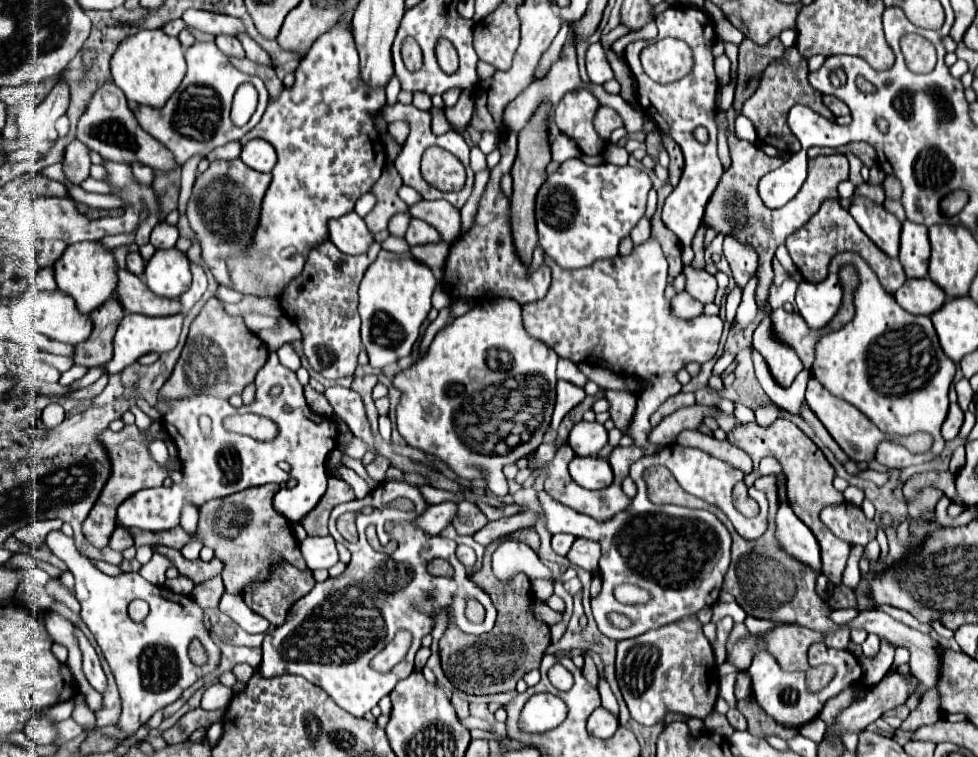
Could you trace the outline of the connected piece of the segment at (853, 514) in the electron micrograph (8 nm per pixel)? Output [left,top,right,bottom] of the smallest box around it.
[820,502,876,546]

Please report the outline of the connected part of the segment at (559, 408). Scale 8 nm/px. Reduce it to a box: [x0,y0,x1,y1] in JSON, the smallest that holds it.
[552,380,584,430]

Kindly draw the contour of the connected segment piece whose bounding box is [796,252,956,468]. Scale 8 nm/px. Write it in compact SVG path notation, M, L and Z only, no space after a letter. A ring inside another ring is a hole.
M840 252L832 258L830 268L828 268L828 276L822 282L810 284L810 282L802 280L800 286L798 286L798 292L796 292L798 312L808 322L810 328L822 328L824 324L828 324L832 320L832 316L838 312L838 308L842 304L842 288L840 288L840 282L838 282L840 264L842 262L852 262L852 264L856 264L856 270L860 274L860 292L858 292L858 302L856 302L856 316L842 330L826 334L826 336L820 338L820 342L816 344L816 360L814 360L814 366L812 366L812 376L830 394L846 400L848 404L852 404L860 412L864 412L884 434L910 436L910 434L916 434L916 432L926 432L934 438L932 448L928 452L920 452L920 454L914 454L914 452L906 450L904 446L898 446L896 442L884 440L884 442L880 442L878 452L876 452L876 460L880 464L884 464L888 468L906 468L910 464L930 462L944 448L944 438L940 436L940 426L942 426L942 422L946 418L946 412L948 412L948 388L952 384L956 366L942 352L942 348L938 344L936 330L932 326L932 320L928 316L912 316L906 310L902 310L898 306L898 302L894 300L894 296L890 296L882 288L882 284L878 282L878 276L868 266L868 262L862 262L862 260L864 258L856 252Z

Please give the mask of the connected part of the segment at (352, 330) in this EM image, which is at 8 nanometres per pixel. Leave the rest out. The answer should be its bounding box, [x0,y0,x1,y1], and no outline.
[280,240,382,380]

